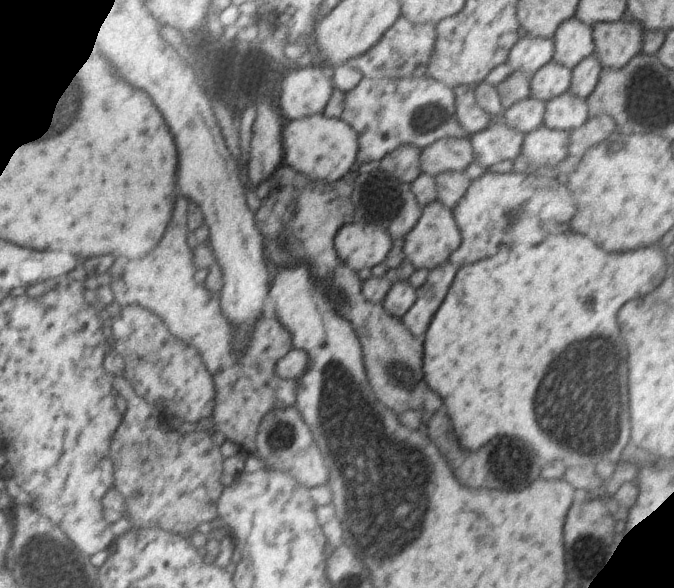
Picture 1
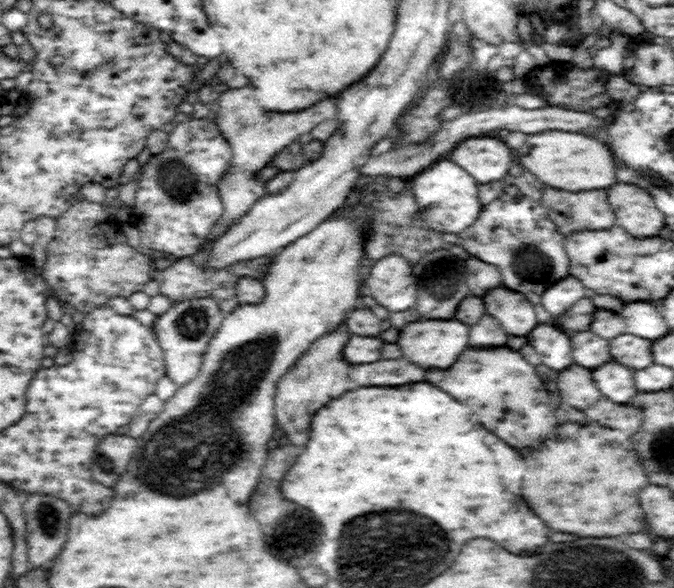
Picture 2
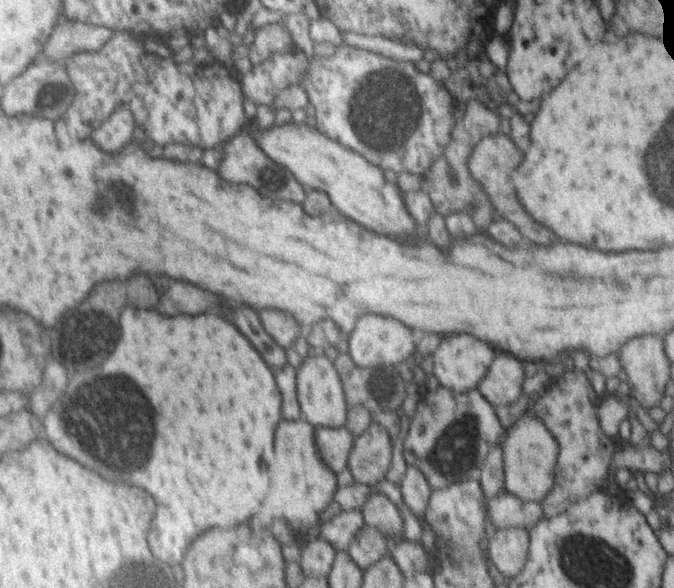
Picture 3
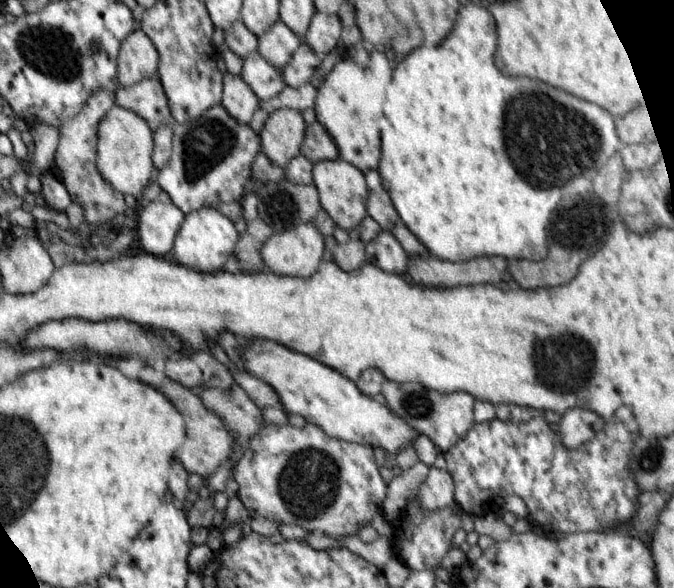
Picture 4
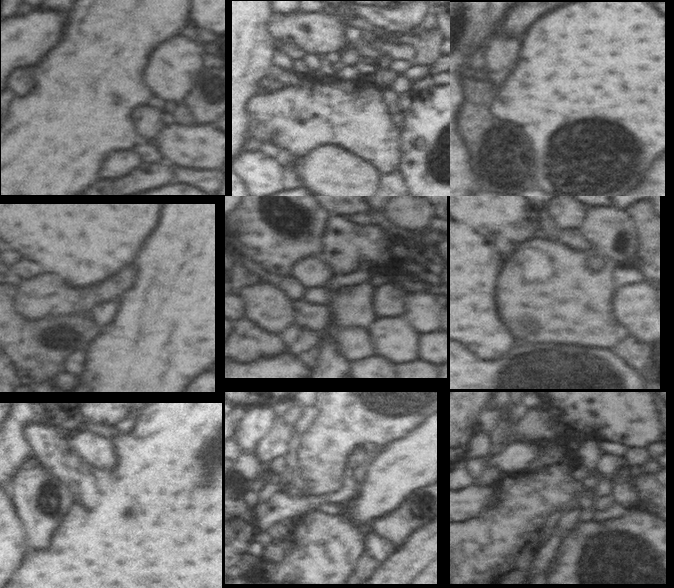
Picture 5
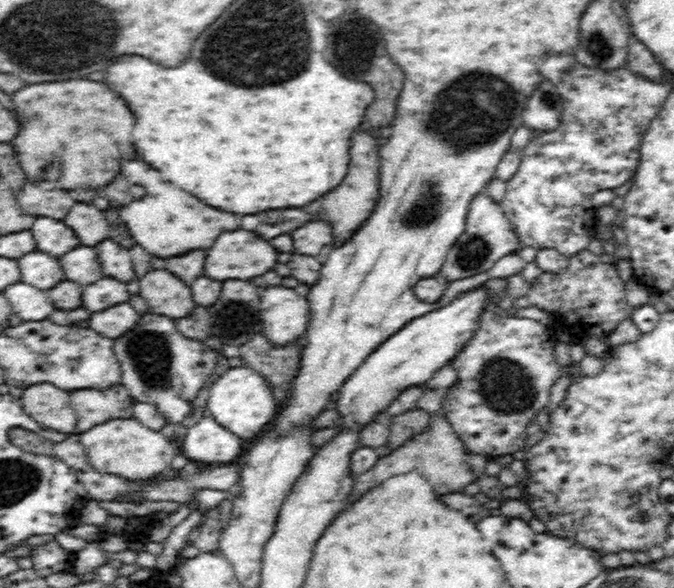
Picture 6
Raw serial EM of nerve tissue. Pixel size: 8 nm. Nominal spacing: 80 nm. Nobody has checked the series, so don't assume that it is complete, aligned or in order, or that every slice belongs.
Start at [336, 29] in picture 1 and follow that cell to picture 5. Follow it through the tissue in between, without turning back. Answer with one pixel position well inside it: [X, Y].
[330, 171]

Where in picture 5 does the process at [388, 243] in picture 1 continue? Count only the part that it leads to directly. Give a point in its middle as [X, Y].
[171, 74]

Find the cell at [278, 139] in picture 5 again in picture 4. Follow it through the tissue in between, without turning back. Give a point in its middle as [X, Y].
[76, 157]

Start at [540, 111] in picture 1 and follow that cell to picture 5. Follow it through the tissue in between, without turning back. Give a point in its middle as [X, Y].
[354, 344]

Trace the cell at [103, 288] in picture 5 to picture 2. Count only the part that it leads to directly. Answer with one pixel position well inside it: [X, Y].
[256, 137]

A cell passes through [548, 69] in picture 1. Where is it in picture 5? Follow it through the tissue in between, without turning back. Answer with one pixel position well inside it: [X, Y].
[392, 337]

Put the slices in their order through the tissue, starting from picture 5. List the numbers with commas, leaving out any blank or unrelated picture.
5, 3, 4, 6, 2, 1

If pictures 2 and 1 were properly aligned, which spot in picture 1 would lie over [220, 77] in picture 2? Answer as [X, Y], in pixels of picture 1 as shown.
[92, 269]

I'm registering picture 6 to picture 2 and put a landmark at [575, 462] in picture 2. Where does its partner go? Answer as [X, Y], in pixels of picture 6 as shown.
[82, 154]

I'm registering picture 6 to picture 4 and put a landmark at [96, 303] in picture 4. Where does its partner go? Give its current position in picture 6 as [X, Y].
[263, 524]

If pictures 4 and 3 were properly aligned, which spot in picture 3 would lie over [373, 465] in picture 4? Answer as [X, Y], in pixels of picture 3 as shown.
[320, 120]

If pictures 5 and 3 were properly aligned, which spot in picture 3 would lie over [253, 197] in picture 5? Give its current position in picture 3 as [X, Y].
[465, 400]

